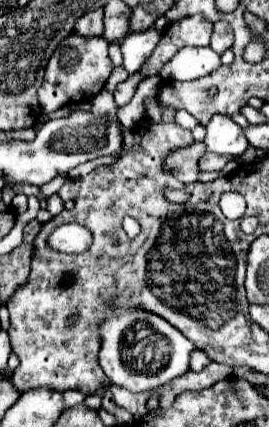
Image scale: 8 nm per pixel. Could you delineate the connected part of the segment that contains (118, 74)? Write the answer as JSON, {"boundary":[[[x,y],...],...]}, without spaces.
{"boundary":[[[122,66],[115,67],[110,77],[108,78],[105,88],[111,93],[114,93],[117,84],[125,81],[128,77],[129,77],[129,74]]]}

